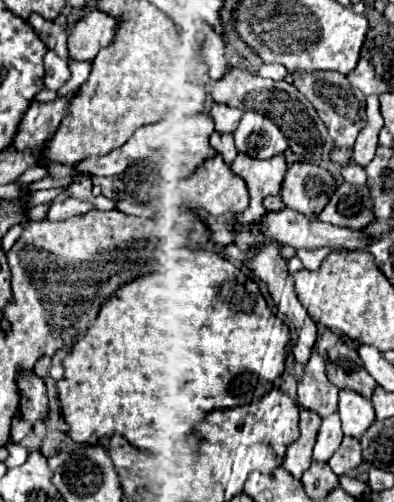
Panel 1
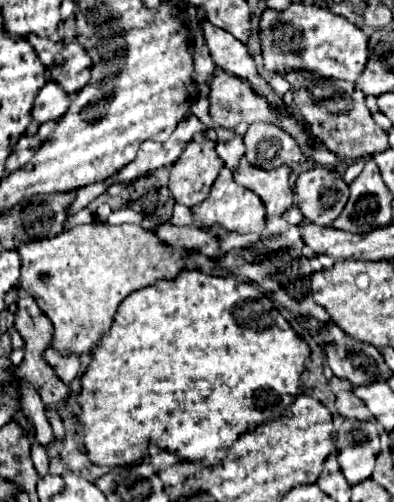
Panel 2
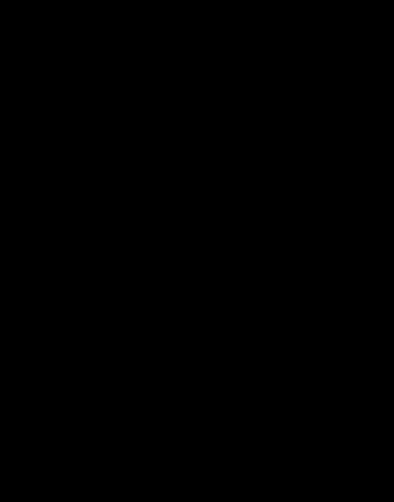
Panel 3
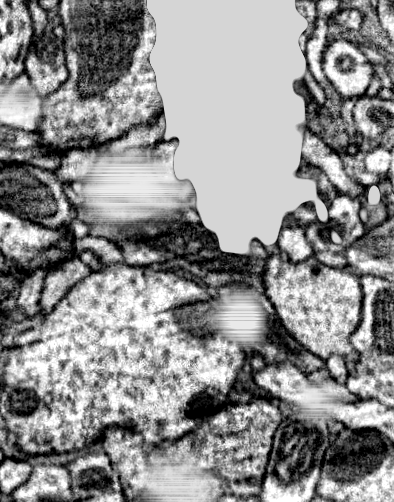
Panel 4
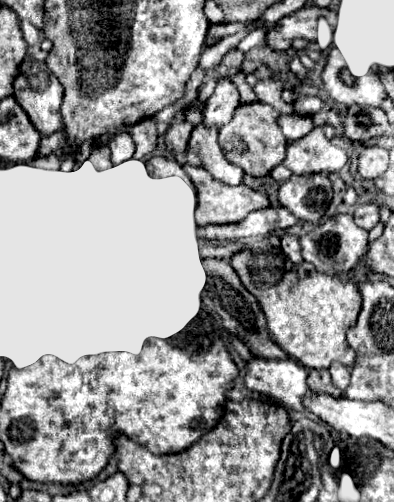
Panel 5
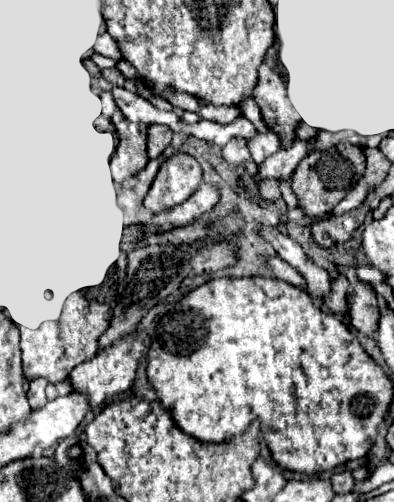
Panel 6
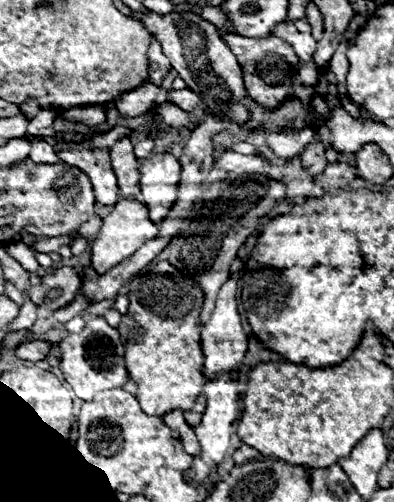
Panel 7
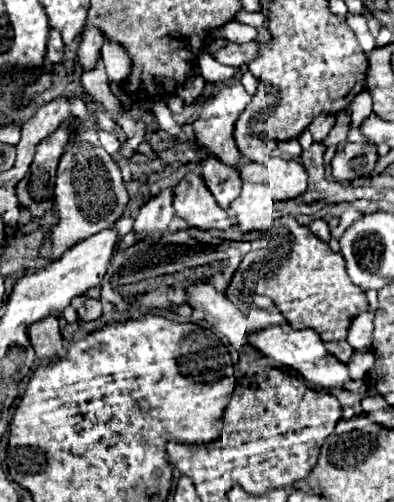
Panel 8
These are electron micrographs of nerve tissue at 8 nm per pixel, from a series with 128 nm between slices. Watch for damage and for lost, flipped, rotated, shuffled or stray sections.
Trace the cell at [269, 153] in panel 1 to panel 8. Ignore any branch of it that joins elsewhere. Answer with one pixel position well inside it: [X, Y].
[313, 65]

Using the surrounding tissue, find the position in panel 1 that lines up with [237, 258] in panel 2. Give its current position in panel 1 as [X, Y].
[222, 240]

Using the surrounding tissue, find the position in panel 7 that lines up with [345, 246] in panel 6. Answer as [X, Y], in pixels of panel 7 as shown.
[334, 126]

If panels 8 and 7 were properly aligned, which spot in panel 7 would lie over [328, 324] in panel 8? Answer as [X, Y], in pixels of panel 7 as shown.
[186, 383]

